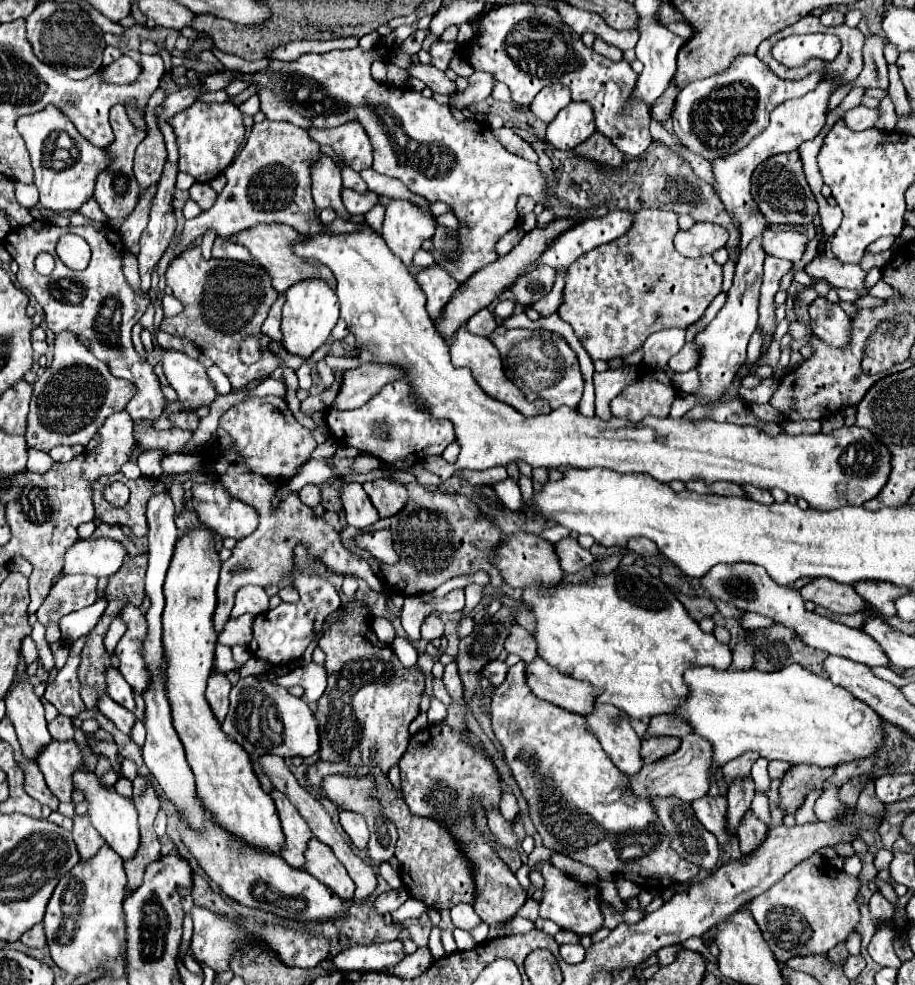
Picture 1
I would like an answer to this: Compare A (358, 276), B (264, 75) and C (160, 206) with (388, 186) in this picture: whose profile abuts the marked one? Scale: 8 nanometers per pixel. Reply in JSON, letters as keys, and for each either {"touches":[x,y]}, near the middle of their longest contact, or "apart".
{"A":"apart","B":{"touches":[402,183]},"C":"apart"}

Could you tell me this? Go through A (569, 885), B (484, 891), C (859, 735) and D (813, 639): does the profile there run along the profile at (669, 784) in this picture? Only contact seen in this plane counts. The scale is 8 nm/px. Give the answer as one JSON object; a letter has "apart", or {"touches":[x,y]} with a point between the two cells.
{"A":"apart","B":"apart","C":{"touches":[709,742]},"D":"apart"}

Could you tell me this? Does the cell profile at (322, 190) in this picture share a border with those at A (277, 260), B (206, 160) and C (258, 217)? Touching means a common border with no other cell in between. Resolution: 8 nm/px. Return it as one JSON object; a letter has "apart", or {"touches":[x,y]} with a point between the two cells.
{"A":"apart","B":"apart","C":{"touches":[311,184]}}

